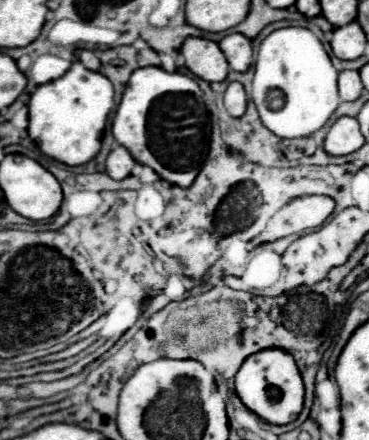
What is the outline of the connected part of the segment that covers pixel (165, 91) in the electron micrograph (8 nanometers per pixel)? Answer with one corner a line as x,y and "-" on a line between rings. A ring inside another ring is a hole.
158,66
138,68
138,72
130,76
130,84
126,86
122,102
116,110
112,134
116,142
134,156
136,162
150,166
162,180
176,184
180,188
188,188
198,176
210,144
210,114
204,106
200,86
190,76
180,72
166,72
164,68

